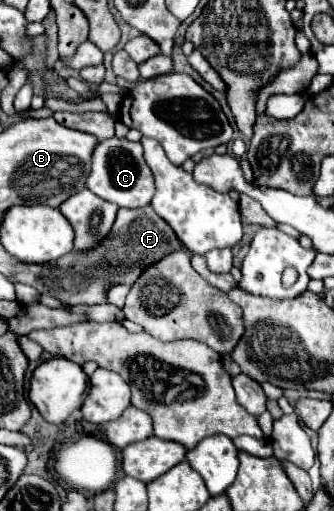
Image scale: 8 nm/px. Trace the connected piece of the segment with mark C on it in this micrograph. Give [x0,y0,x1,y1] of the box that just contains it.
[87,137,155,209]

